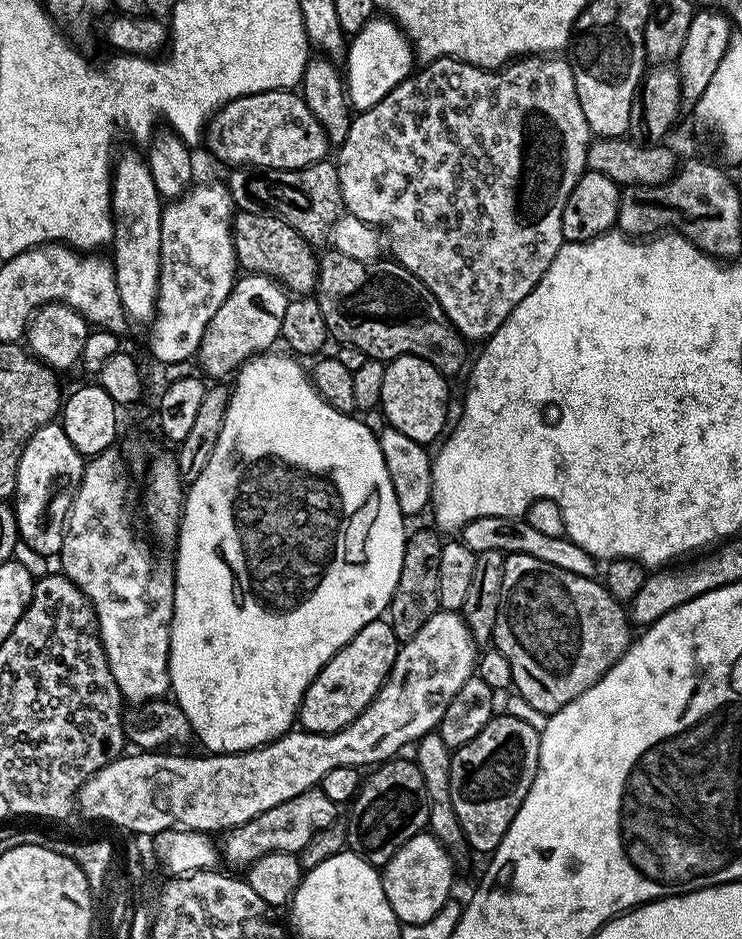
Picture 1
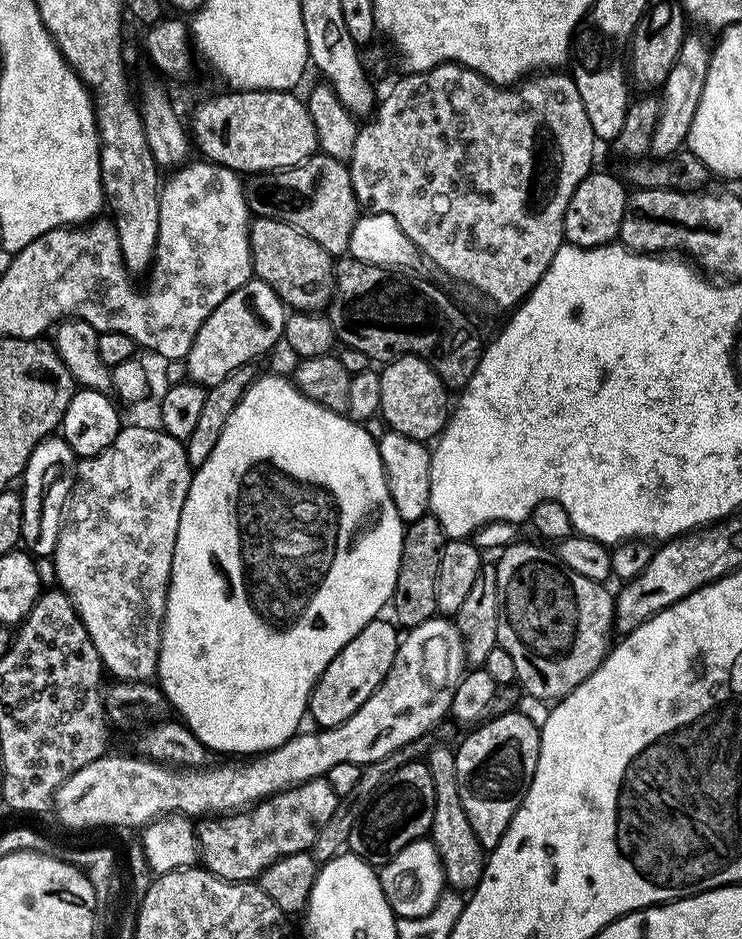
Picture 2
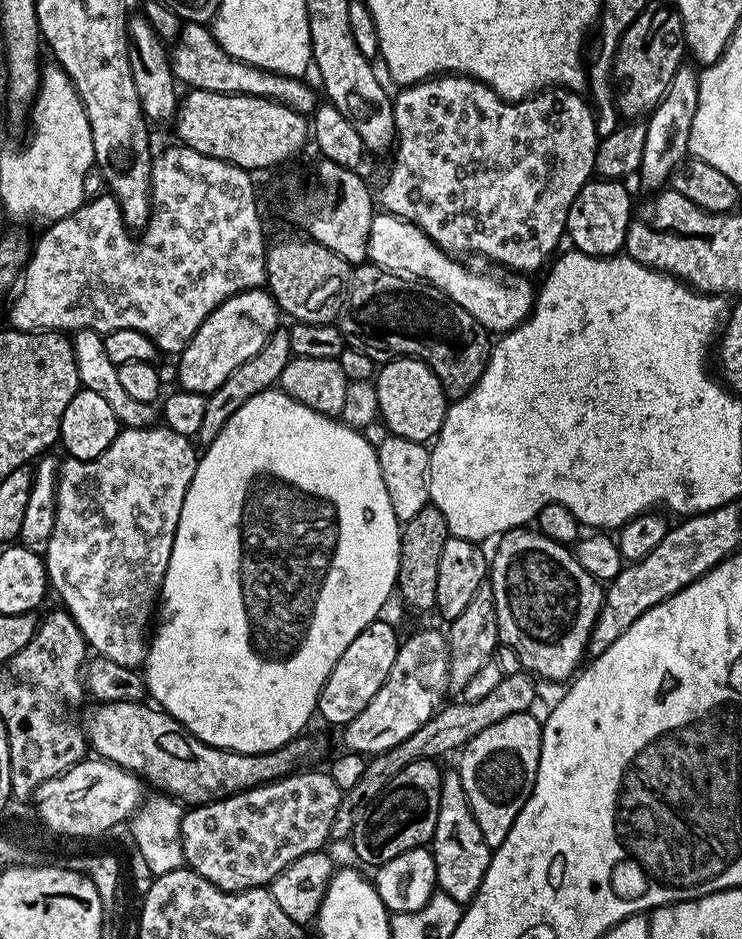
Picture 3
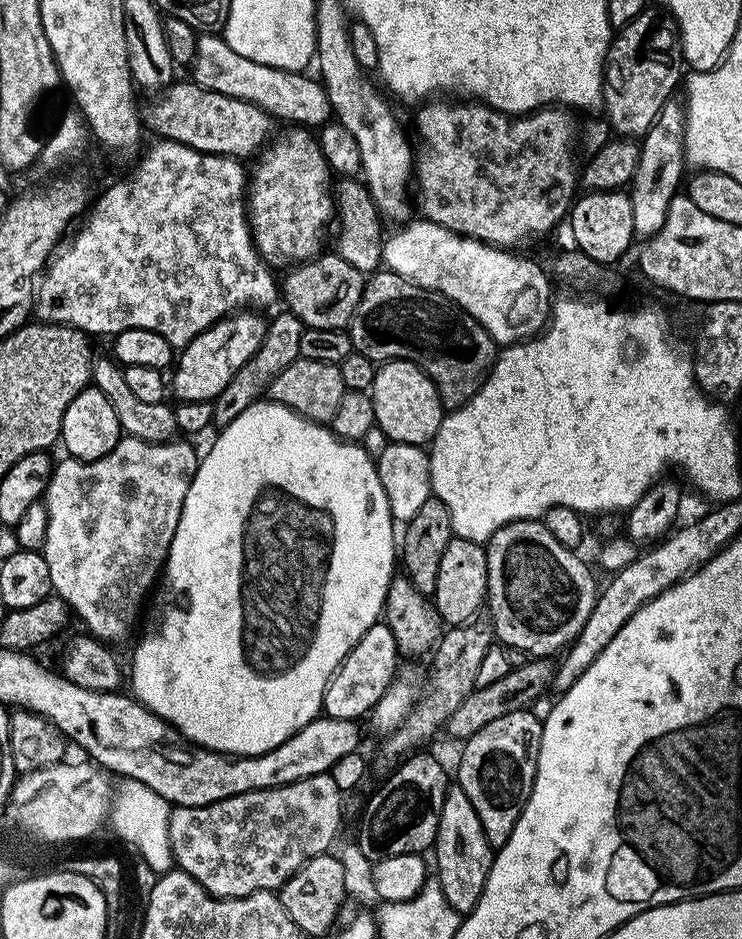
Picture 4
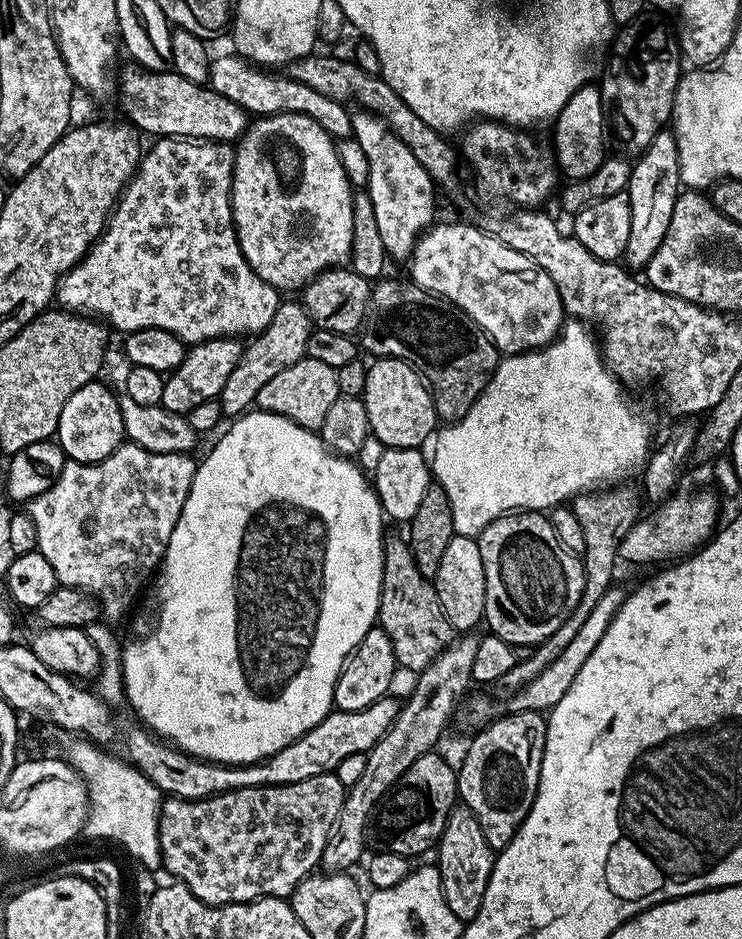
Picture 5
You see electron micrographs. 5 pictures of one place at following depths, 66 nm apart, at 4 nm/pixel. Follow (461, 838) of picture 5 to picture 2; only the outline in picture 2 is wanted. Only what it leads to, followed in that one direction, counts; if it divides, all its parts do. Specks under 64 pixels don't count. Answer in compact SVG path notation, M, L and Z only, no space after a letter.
M433 743L426 753L430 778L434 778L434 822L430 839L438 850L444 867L444 883L449 889L461 894L471 893L478 886L484 873L486 849L474 838L470 818L462 810L462 798L458 798L458 770L456 769L456 748Z

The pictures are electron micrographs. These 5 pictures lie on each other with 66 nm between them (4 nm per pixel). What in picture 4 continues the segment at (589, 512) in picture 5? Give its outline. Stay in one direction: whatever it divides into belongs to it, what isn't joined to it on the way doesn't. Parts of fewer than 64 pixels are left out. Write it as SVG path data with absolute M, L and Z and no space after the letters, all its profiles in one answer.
M532 658L527 664L511 668L506 674L506 678L502 678L490 686L476 687L468 695L466 702L462 702L462 706L458 706L458 710L454 710L454 714L450 714L446 732L449 732L457 742L463 742L474 734L478 734L478 730L482 730L482 726L490 726L490 722L502 718L502 714L510 714L514 710L531 709L532 703L553 683L554 664L552 663L553 661L548 658Z

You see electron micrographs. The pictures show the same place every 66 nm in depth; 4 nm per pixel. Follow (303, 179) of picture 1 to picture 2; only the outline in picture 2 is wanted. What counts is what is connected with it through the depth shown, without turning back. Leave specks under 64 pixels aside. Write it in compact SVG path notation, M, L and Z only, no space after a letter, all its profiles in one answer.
M313 154L293 168L249 175L244 180L244 197L253 217L269 216L302 230L302 234L314 238L334 258L348 252L350 234L362 212L356 203L347 163L323 154Z

